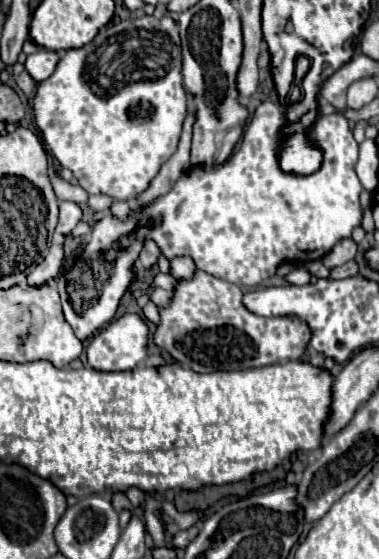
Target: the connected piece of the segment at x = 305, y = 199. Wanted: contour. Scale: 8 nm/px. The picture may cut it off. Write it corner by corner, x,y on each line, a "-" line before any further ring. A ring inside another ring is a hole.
273,101
261,103
245,129
241,147
223,165
211,169
191,167
183,173
183,177
175,183
175,187
167,195
153,201
149,207
145,207
145,211
131,213
127,221
121,221
111,213
107,213
99,223
93,225
91,237
85,243
83,259
77,261
73,271
65,273
59,279
63,313
79,341
87,341
97,329
101,329
115,317
117,305
127,287
131,285
133,279
131,269
145,239
153,239
167,259
173,259
177,255
189,255
193,257
197,269
207,271
217,279
225,279
239,287
257,287
261,281
275,275
279,263
285,261
305,263
305,259
317,261
325,253
329,253
337,241
351,237
351,231
361,225
363,217
359,203
359,193
363,187
355,175
359,145
353,139
353,133
349,131
347,119
343,115
331,113
321,115
313,123
313,127
309,129
309,137
321,147
323,165
319,171
307,177
283,173
279,169
277,163
279,135
285,123
287,121
283,109
277,103

